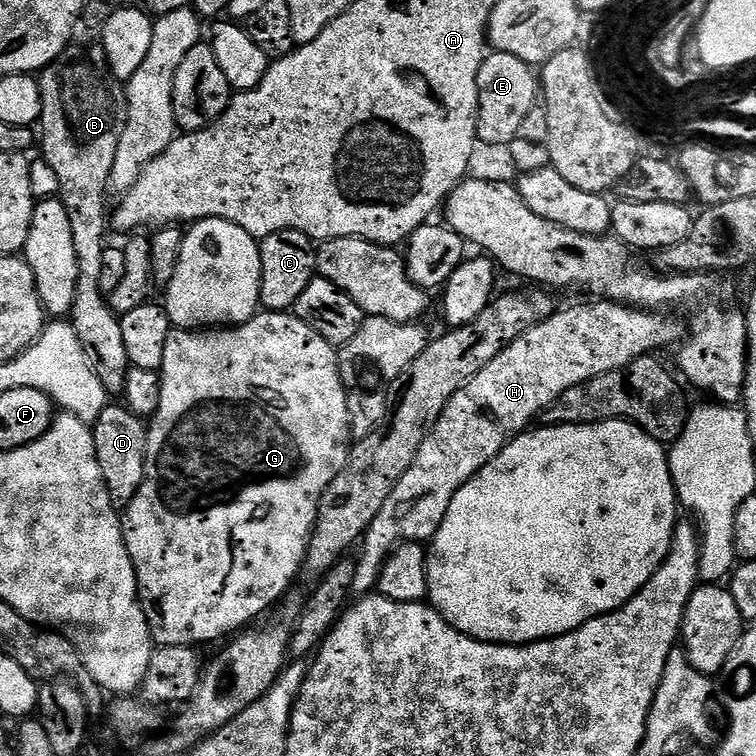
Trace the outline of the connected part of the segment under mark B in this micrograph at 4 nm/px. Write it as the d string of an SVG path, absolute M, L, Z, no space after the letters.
M69 46L54 63L47 64L39 73L42 114L38 125L38 148L40 144L41 150L44 151L41 152L42 158L50 162L54 174L58 174L58 199L66 206L66 214L70 216L70 231L74 234L74 254L78 254L78 290L74 294L70 322L78 334L78 342L82 342L82 350L86 350L86 354L92 360L94 374L98 374L98 382L106 386L109 397L120 398L126 390L130 365L126 358L126 345L122 339L120 317L112 309L102 286L98 286L98 281L102 271L102 254L106 247L104 235L110 232L110 174L114 170L114 154L118 154L124 117L128 115L128 94L125 85L112 73L103 48L76 47Z

